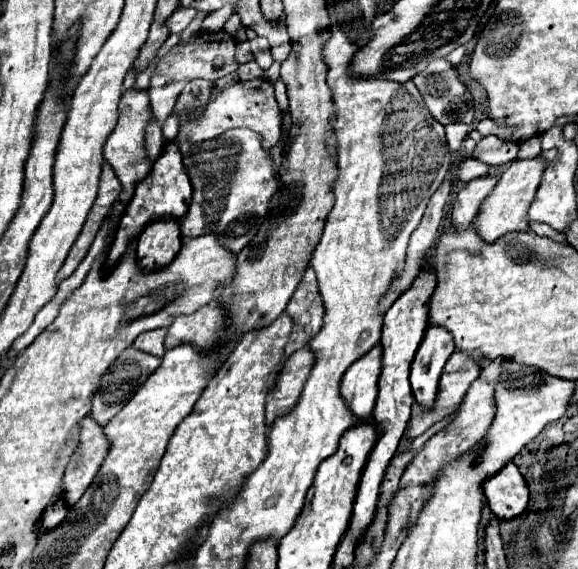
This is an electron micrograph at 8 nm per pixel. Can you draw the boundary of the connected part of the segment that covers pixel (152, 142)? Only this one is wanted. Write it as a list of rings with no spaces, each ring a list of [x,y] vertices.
[[[152,121],[148,125],[148,135],[146,135],[146,149],[148,149],[148,155],[152,161],[158,159],[158,155],[162,153],[162,147],[164,147],[164,137],[162,137],[162,129],[156,121]]]

